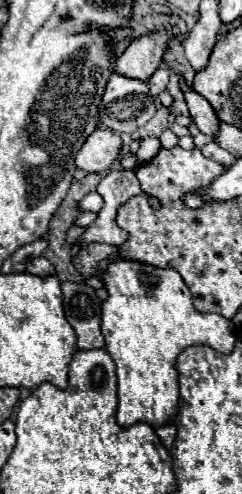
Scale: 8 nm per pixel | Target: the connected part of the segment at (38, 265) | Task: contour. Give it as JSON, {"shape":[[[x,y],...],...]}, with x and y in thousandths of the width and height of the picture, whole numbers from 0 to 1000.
{"shape":[[[140,520],[140,524],[116,532],[116,545],[107,545],[107,549],[132,553],[132,557],[182,561],[182,557],[215,557],[215,553],[223,553],[223,540],[215,540],[215,532],[207,532],[198,524],[182,524],[182,520]]]}

